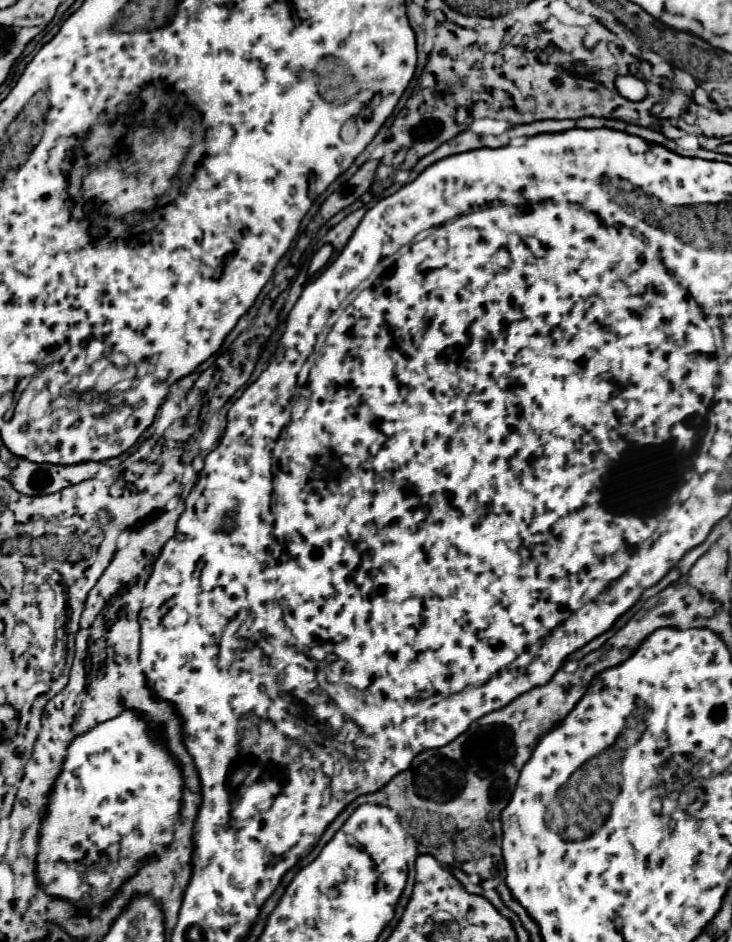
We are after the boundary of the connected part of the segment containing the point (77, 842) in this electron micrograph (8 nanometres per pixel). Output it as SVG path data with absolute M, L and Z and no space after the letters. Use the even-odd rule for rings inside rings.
M125 711L107 723L99 723L99 727L79 735L67 753L67 763L53 787L47 817L41 825L39 877L47 893L71 901L85 913L109 901L145 857L169 843L171 829L179 817L183 777L179 765L167 753L165 743L139 719L137 711Z

